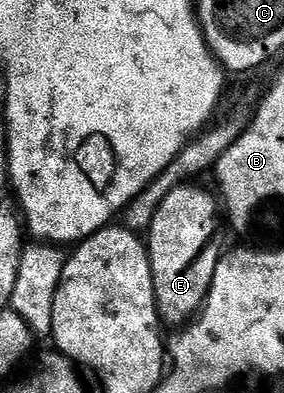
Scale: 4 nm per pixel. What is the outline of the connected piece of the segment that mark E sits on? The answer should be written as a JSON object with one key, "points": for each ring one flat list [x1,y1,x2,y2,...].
{"points":[[183,185,172,189,172,193,164,197,160,209,156,209,156,217,148,232,158,317,163,324,171,323,178,328,191,322,201,311,218,260,224,254,224,246,218,240,219,200,213,190,205,191,202,187,194,186,198,185]]}

